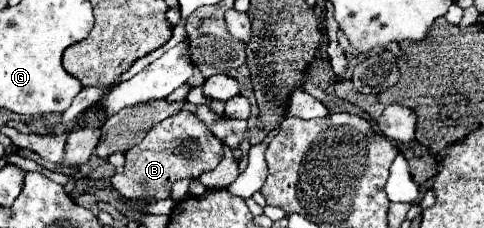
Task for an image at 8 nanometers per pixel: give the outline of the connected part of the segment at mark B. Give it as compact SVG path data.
M180 111L148 131L148 135L126 153L124 173L112 177L112 185L124 197L144 197L152 201L168 199L170 185L178 179L196 179L222 161L222 141L190 111Z

